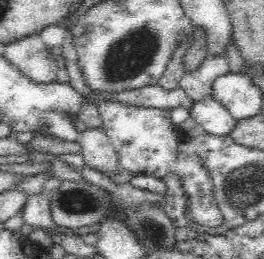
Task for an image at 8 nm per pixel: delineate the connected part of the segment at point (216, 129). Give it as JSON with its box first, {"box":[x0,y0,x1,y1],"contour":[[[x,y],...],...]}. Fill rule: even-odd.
{"box":[188,96,237,136],"contour":[[[211,96],[193,101],[188,110],[190,117],[197,122],[203,132],[216,136],[228,135],[237,121],[232,118],[222,103],[214,100]]]}

